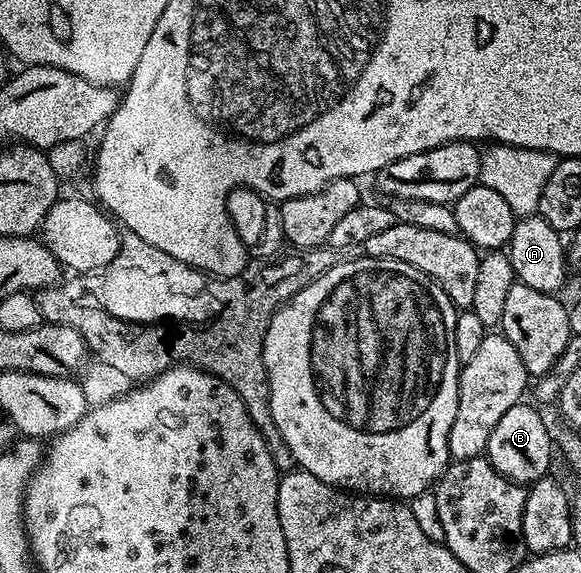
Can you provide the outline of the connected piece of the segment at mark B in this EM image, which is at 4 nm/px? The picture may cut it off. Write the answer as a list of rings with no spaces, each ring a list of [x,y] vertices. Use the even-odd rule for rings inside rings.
[[[519,403],[508,407],[508,411],[504,411],[500,423],[496,423],[496,427],[492,427],[492,435],[488,435],[488,443],[486,444],[485,456],[492,463],[492,467],[496,469],[498,474],[504,479],[514,481],[523,487],[529,487],[534,482],[539,481],[541,477],[547,476],[550,470],[550,449],[552,453],[552,433],[550,437],[550,429],[546,426],[546,421],[542,418],[542,413],[533,404]]]

